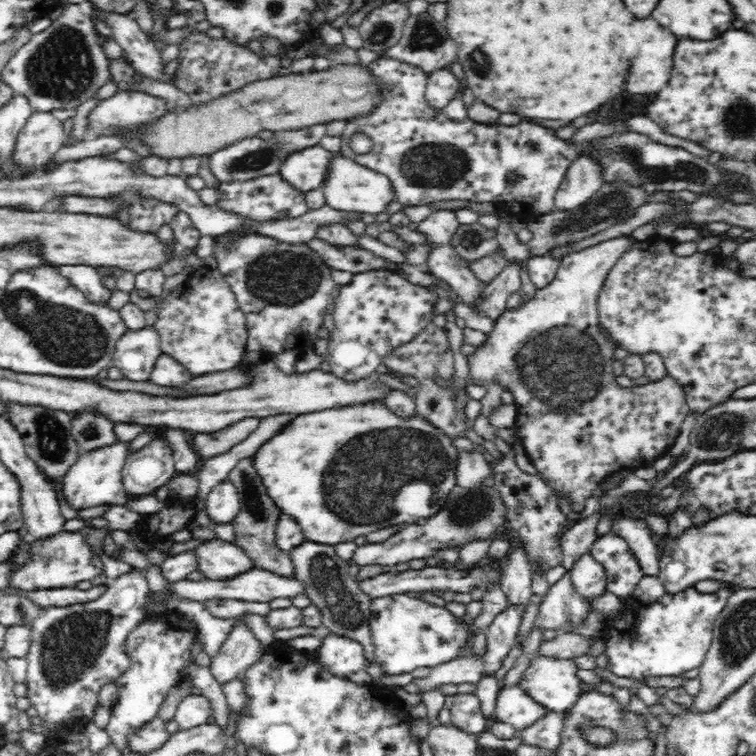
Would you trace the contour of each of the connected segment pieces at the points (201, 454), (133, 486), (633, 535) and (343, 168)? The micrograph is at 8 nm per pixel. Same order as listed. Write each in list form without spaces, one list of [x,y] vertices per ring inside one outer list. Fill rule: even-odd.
[[[260,418],[237,420],[216,432],[196,432],[190,438],[189,446],[200,459],[212,458],[216,454],[230,450],[234,445],[246,439],[258,426]]]
[[[154,435],[154,440],[136,452],[130,452],[121,471],[121,480],[128,497],[153,495],[175,474],[172,451]]]
[[[623,517],[616,523],[614,534],[618,534],[628,541],[642,575],[657,576],[659,574],[656,545],[644,520]]]
[[[340,151],[329,152],[319,186],[324,193],[325,202],[340,211],[367,212],[374,215],[384,212],[388,203],[393,200],[391,182],[387,176],[365,167]]]

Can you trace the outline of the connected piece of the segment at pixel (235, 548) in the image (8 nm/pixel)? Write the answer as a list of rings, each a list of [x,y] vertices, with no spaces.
[[[219,538],[200,542],[192,548],[191,554],[196,561],[196,569],[210,580],[224,580],[250,570],[252,566],[252,560],[244,548]]]

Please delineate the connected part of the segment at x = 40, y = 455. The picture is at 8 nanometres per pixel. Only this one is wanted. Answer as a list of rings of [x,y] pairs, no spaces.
[[[11,403],[6,405],[6,416],[20,432],[28,458],[36,464],[42,475],[53,482],[58,481],[70,466],[76,464],[81,453],[74,435],[73,414],[43,406],[20,406]]]

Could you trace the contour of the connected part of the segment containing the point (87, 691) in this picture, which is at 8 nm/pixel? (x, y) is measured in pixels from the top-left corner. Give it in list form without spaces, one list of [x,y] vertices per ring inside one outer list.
[[[132,566],[105,586],[106,590],[91,601],[40,609],[28,626],[31,643],[24,656],[28,665],[26,699],[46,721],[44,728],[60,730],[63,721],[92,721],[91,708],[98,701],[100,687],[129,669],[131,660],[119,646],[128,629],[145,614],[141,602],[149,590],[147,572]]]

